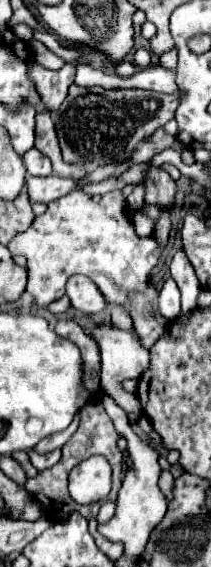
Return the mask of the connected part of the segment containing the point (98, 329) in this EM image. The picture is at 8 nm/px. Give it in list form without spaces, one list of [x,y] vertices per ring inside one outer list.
[[[99,323],[93,327],[91,337],[95,339],[99,351],[101,351],[101,391],[105,395],[109,395],[125,413],[133,413],[137,417],[143,415],[141,403],[137,399],[135,393],[129,393],[123,389],[123,381],[131,379],[131,377],[141,377],[141,373],[147,369],[149,365],[149,353],[147,349],[141,349],[139,345],[139,337],[127,333],[127,331],[119,331],[113,325],[107,323]]]

